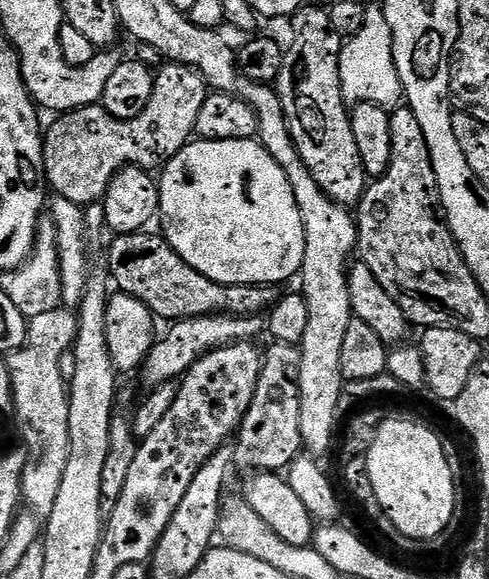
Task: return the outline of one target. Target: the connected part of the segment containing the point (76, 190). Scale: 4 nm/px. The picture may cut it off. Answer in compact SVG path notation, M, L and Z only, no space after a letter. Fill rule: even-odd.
M169 62L168 64L162 65L160 69L156 71L151 104L147 104L147 108L143 108L143 112L137 118L132 118L131 120L116 118L108 114L104 106L100 104L96 106L84 106L78 110L70 110L68 114L54 117L54 122L51 123L50 126L48 123L47 129L43 134L43 141L45 143L45 147L43 148L43 164L45 165L45 181L48 189L58 198L66 198L67 200L71 200L71 204L88 208L92 202L100 203L102 199L104 199L107 188L111 184L111 180L124 166L140 166L141 169L148 171L152 171L154 169L153 166L157 166L156 168L164 167L165 163L170 162L183 147L189 145L191 139L194 137L197 129L197 121L199 120L199 111L208 100L210 93L211 87L209 83L205 81L205 77L203 77L196 68L192 66L180 66L178 62Z

